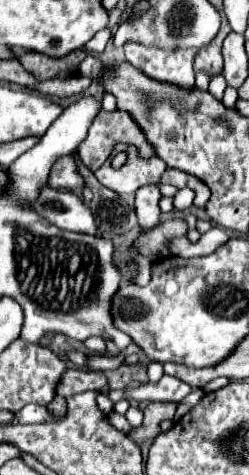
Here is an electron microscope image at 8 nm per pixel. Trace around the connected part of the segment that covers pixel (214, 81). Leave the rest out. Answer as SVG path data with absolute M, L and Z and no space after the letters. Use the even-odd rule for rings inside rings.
M219 71L219 73L213 73L213 75L209 77L209 93L215 95L217 99L223 97L225 87L227 87L227 83L225 83L225 77L221 75L221 71Z

